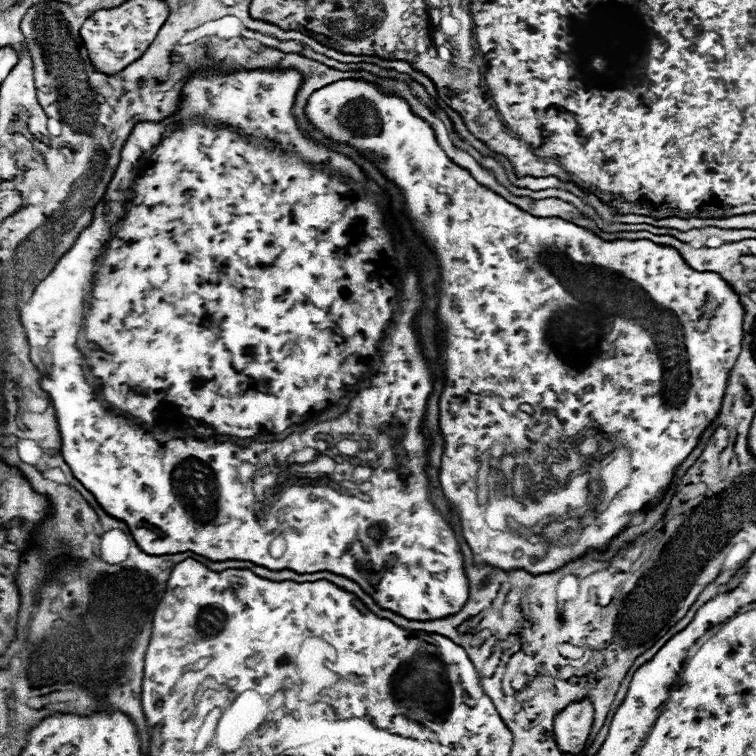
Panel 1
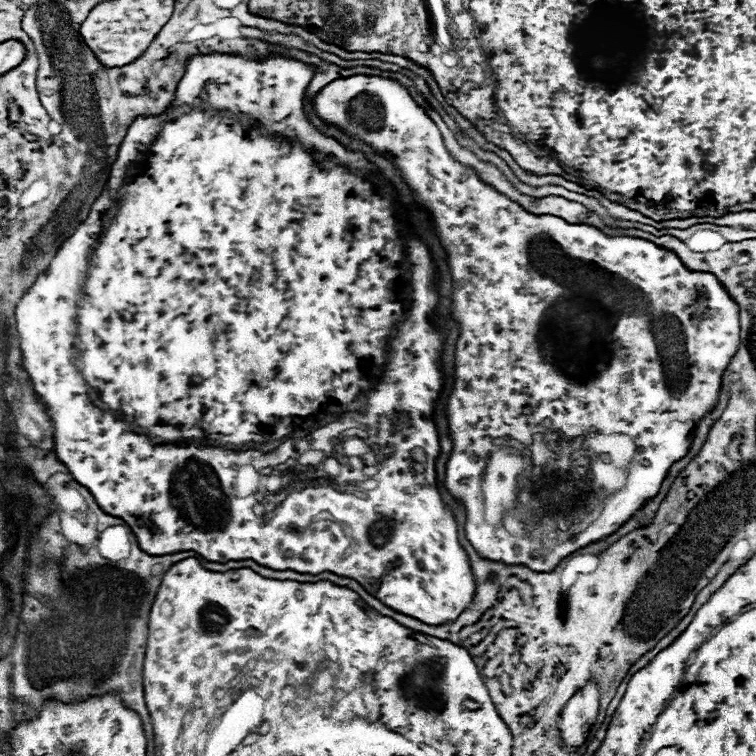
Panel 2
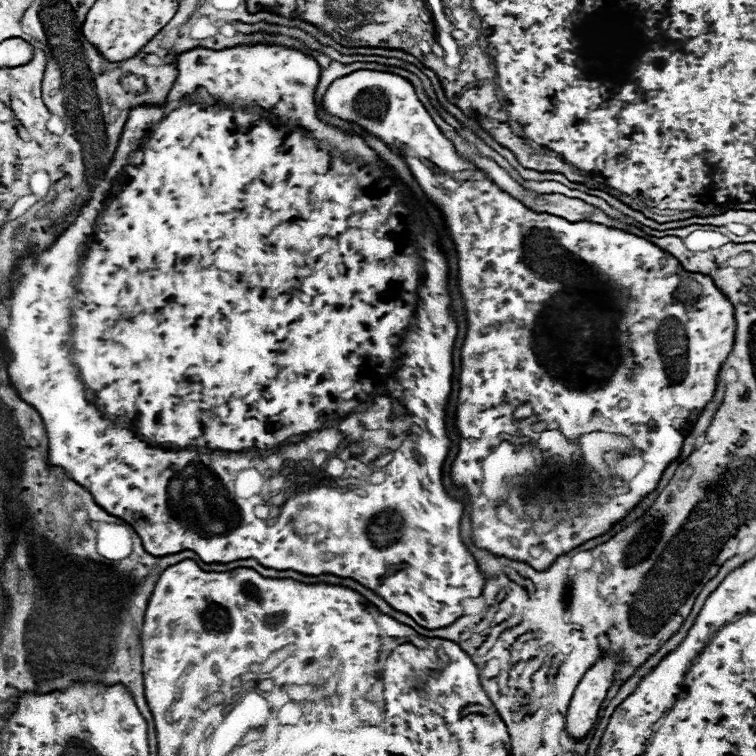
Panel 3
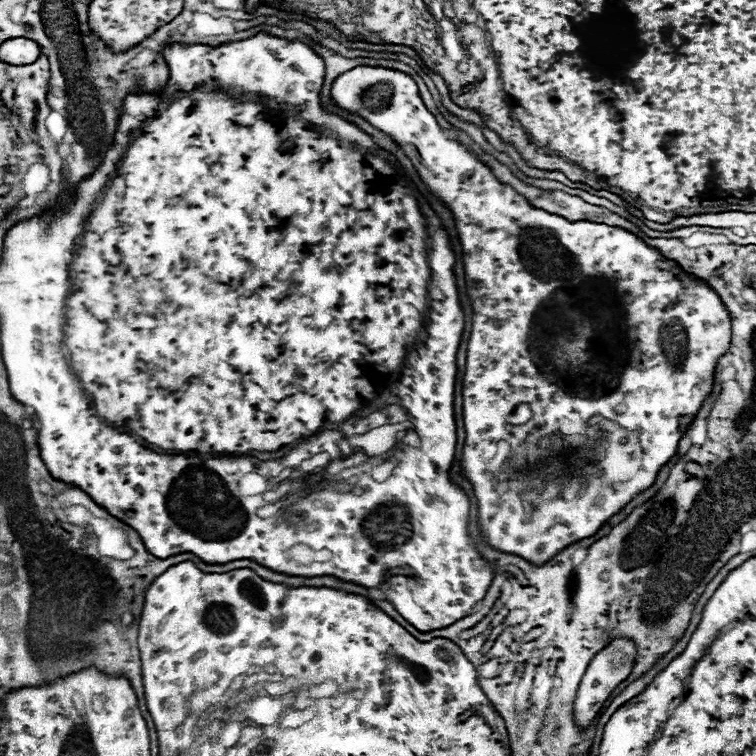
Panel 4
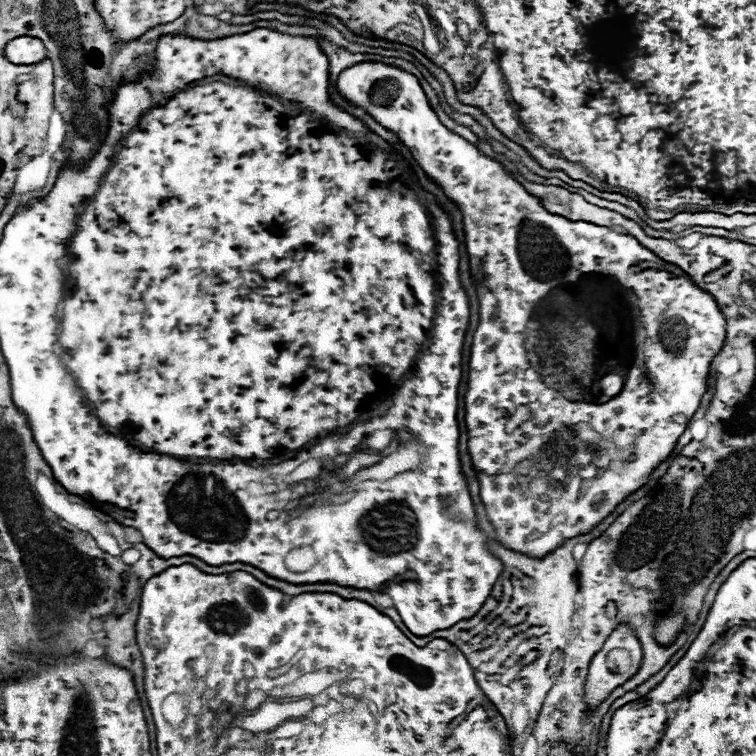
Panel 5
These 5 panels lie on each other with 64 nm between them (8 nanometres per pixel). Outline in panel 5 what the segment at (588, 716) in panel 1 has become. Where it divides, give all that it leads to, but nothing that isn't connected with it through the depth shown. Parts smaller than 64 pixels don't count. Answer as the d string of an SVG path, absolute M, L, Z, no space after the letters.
M628 626L616 628L608 636L602 650L590 660L588 676L586 676L586 684L584 684L584 704L590 710L598 708L610 696L610 692L614 688L618 688L620 684L624 684L628 678L632 678L636 674L636 670L640 668L640 662L642 662L642 648L640 648L640 642L634 636L632 628L628 628Z

